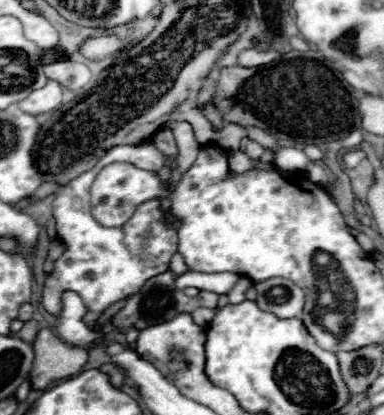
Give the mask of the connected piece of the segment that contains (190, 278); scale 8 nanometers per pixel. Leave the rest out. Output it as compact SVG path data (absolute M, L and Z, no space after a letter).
M185 272L175 280L175 286L179 290L187 286L195 286L199 290L215 292L221 296L221 294L229 294L237 282L239 282L239 276L233 272L215 272L215 276L209 276L203 272Z

